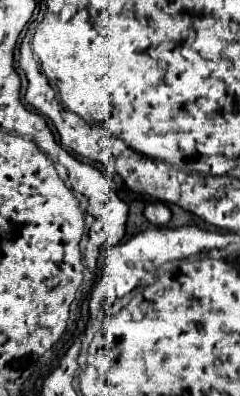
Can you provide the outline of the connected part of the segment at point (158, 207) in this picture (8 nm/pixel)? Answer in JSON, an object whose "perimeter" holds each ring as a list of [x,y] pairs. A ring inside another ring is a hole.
{"perimeter":[[[155,202],[145,208],[145,218],[155,226],[165,226],[171,220],[171,210],[163,202]]]}

